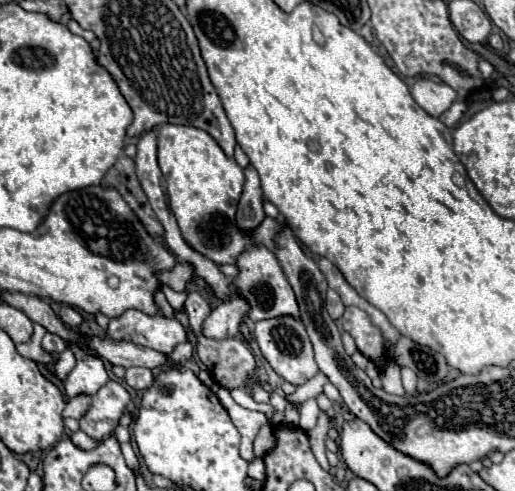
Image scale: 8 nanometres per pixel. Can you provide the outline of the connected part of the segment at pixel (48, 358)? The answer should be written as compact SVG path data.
M42 329L34 331L34 335L30 337L30 341L20 343L20 345L16 347L18 353L20 353L22 357L28 357L28 359L32 359L32 361L36 361L36 363L42 363L42 365L52 363L52 355L46 353L46 351L42 349L42 345L40 345L42 337L44 337L44 331L42 331Z

